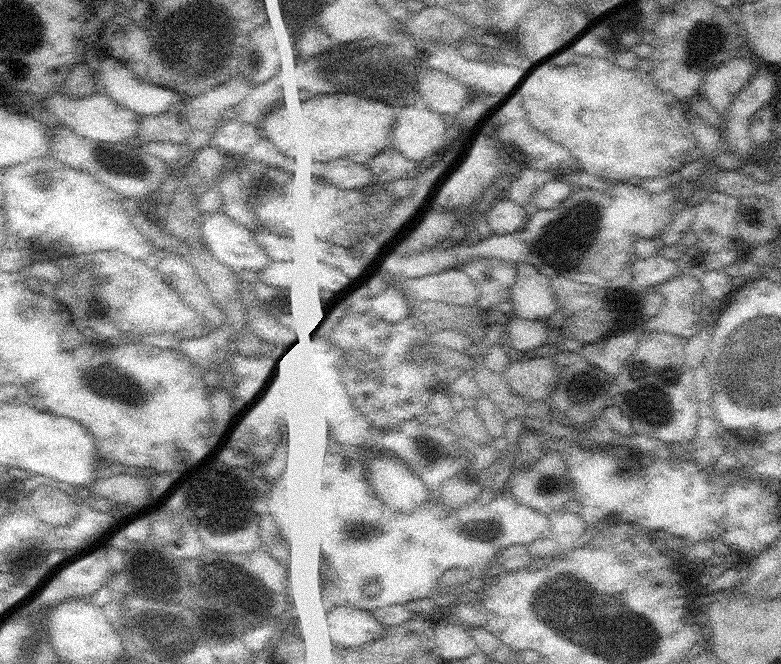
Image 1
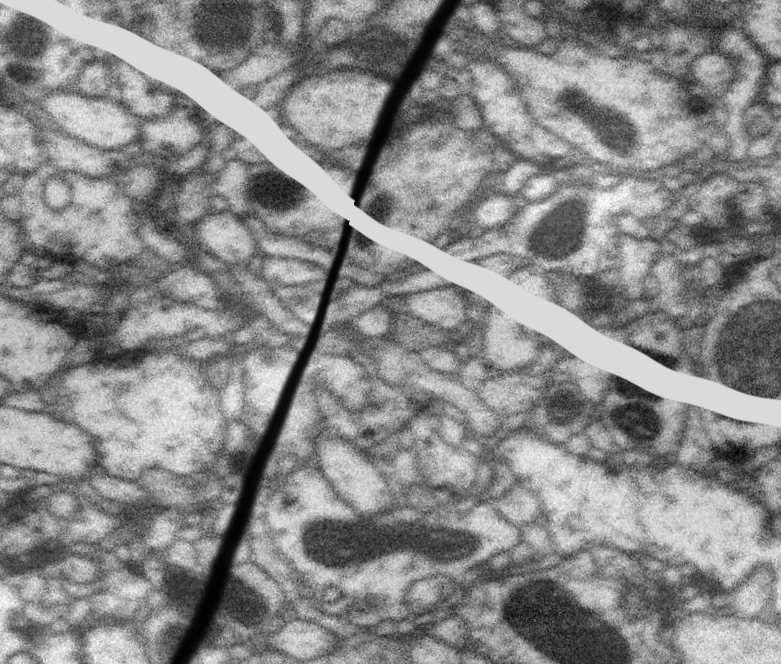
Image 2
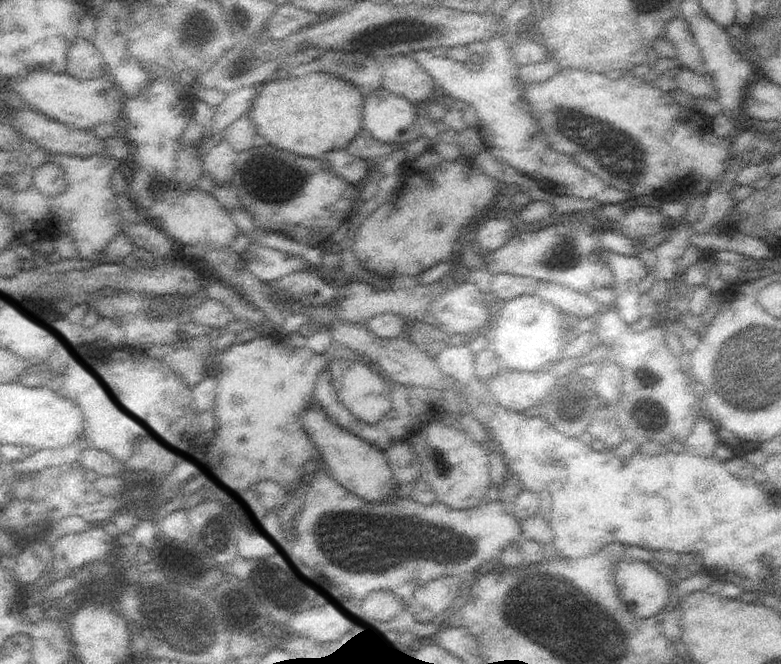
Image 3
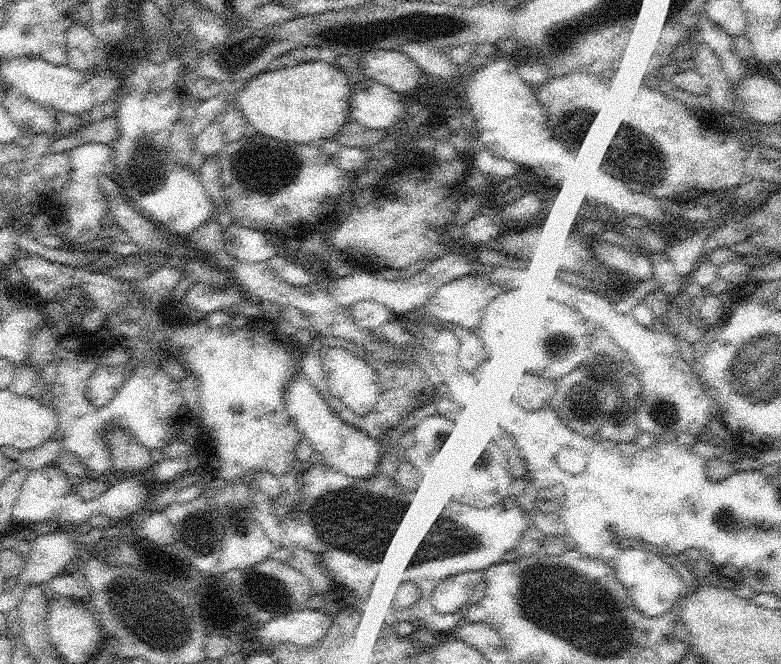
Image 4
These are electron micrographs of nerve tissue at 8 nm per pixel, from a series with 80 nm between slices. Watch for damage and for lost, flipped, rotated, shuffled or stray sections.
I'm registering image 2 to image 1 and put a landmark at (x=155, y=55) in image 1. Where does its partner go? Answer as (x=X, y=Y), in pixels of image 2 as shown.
(x=179, y=40)

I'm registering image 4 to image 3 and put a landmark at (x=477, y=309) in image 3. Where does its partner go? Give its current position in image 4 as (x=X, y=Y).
(x=467, y=300)

